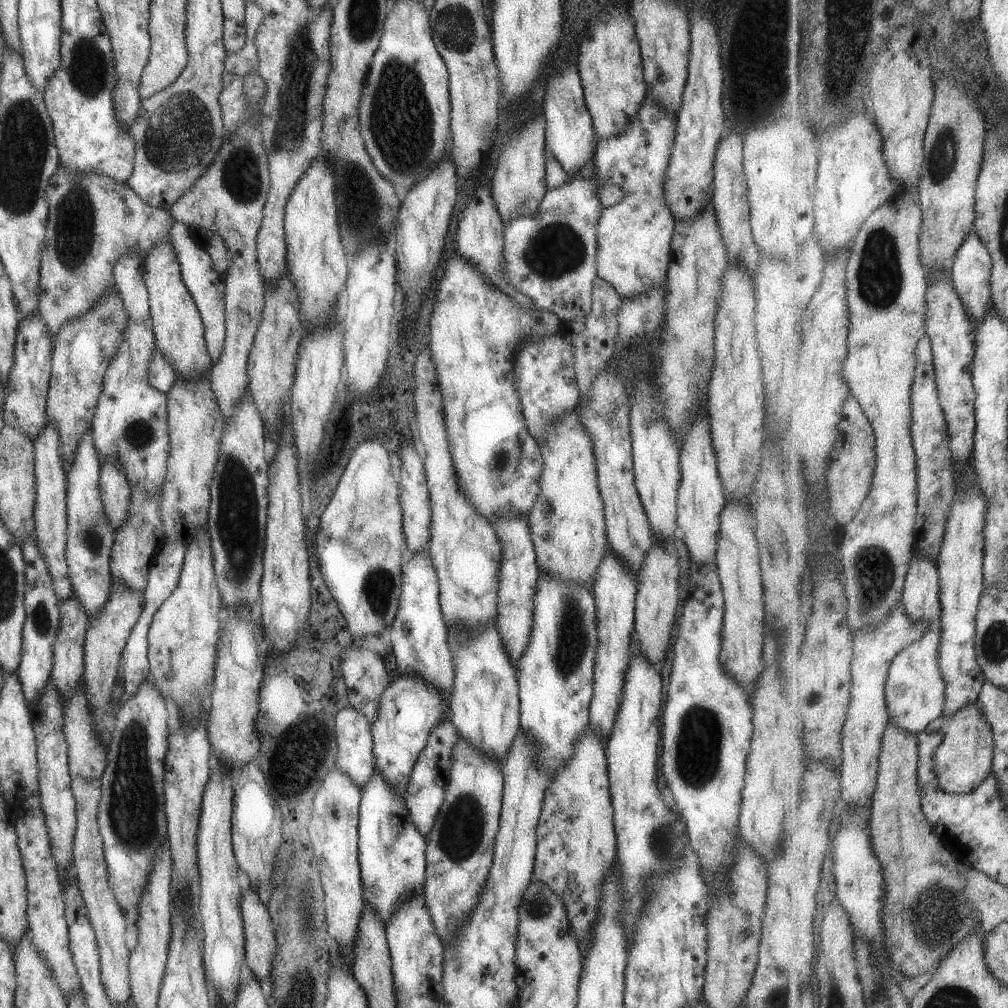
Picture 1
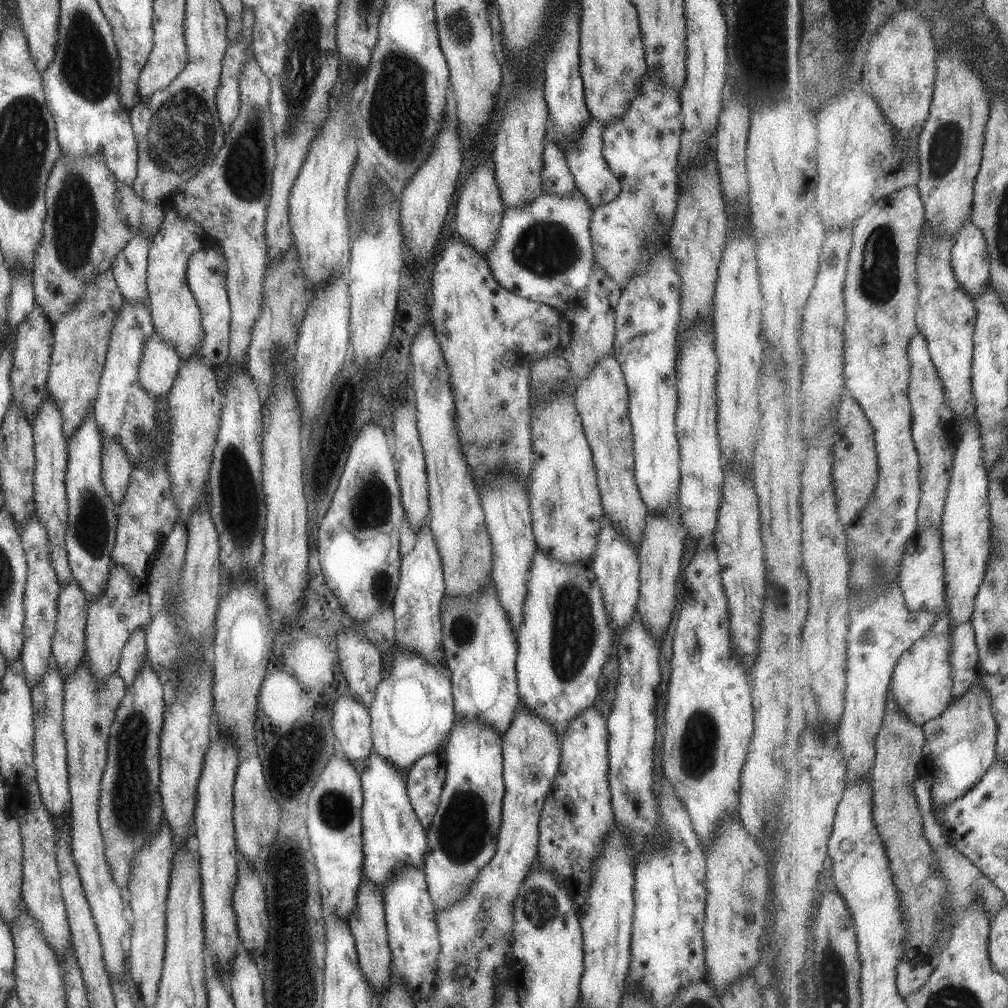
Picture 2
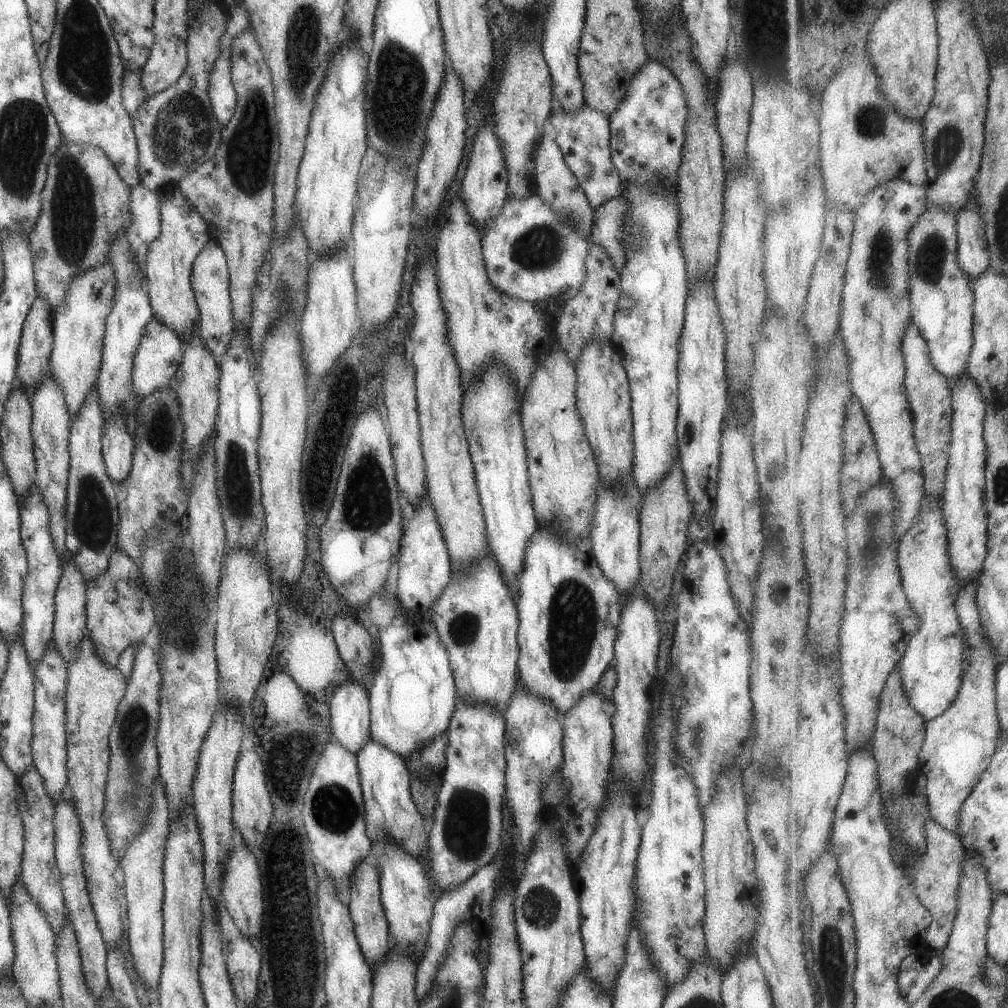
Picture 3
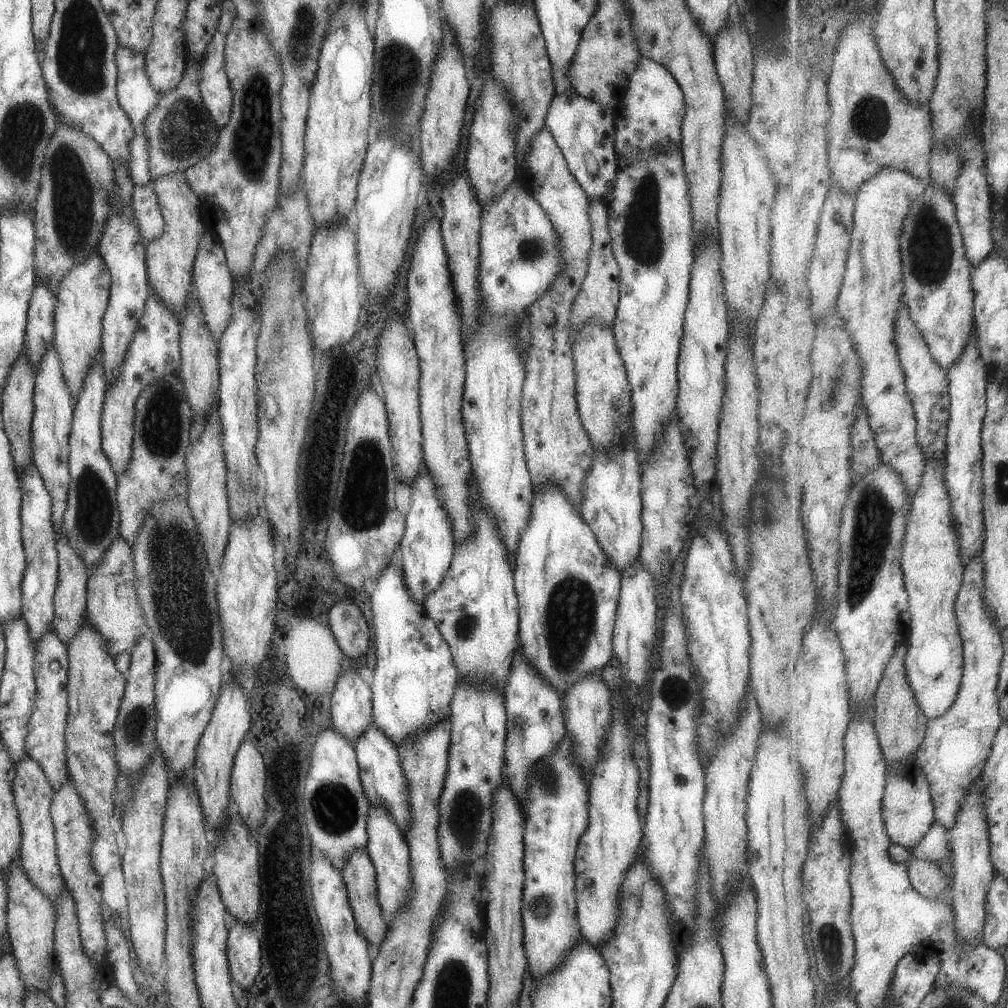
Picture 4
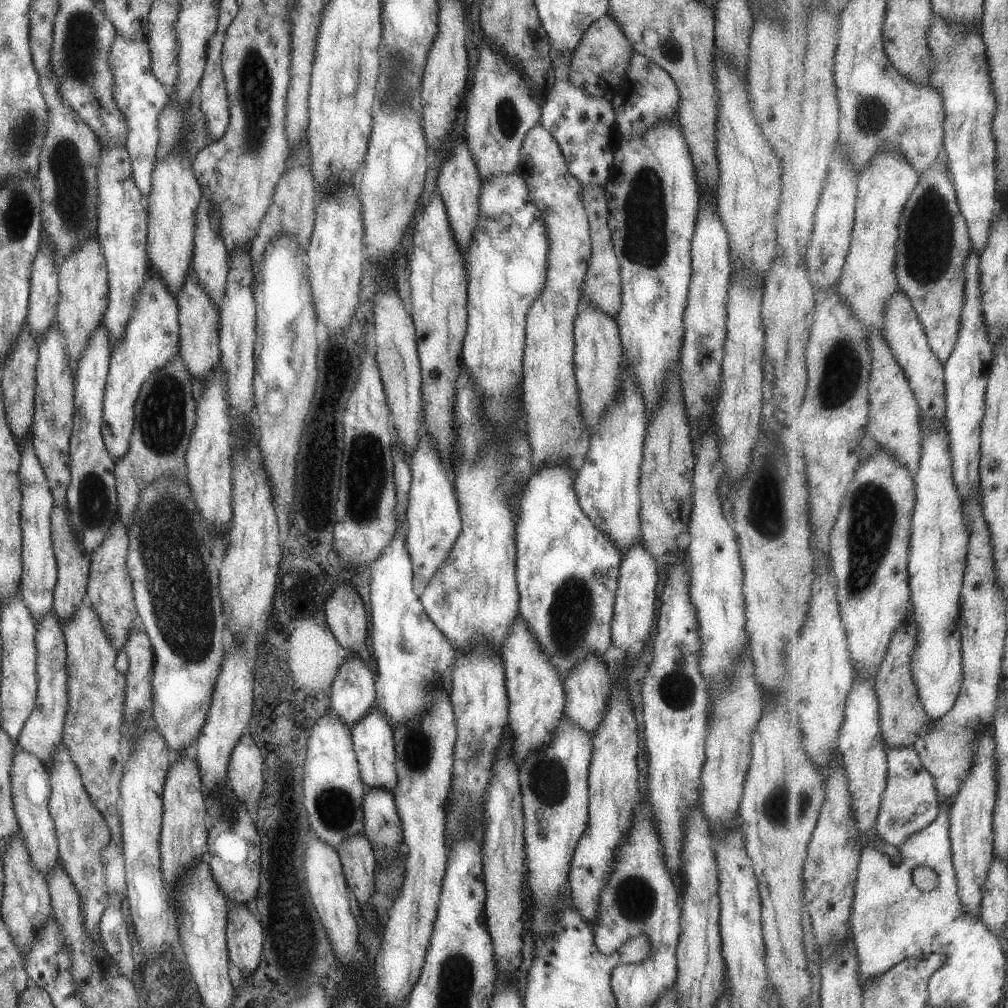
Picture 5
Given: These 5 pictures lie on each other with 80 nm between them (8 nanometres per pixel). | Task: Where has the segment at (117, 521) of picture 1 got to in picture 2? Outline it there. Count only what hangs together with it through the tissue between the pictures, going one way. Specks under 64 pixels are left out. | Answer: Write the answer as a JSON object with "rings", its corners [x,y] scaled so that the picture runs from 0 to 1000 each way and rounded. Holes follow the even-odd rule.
{"rings":[[[115,436],[101,439],[99,448],[100,478],[109,495],[118,502],[129,473],[131,460]]]}

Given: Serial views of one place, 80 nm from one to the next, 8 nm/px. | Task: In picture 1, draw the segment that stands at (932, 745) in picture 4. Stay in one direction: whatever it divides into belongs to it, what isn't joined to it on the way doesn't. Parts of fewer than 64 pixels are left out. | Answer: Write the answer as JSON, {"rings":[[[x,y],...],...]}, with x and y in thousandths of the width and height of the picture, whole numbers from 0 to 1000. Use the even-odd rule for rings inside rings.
{"rings":[[[970,696],[955,701],[944,711],[932,711],[919,722],[920,726],[934,730],[934,738],[927,750],[932,780],[940,787],[956,789],[978,776],[986,760],[987,733],[983,719],[978,715]]]}

